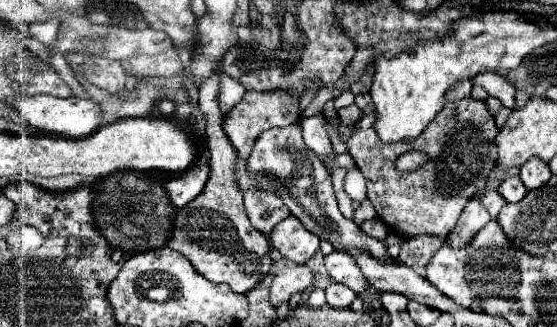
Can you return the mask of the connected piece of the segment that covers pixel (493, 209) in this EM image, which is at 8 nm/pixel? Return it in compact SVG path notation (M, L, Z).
M487 190L481 194L479 198L483 202L483 206L489 210L489 214L495 218L499 214L499 210L505 206L505 198L497 192L497 190Z

